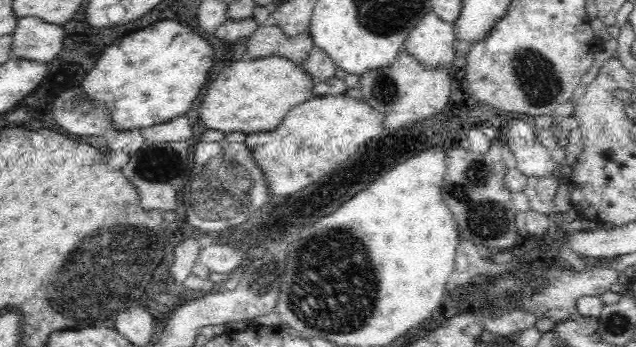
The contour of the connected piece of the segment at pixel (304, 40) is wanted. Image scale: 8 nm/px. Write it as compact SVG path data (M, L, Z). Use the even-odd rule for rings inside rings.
M276 24L261 25L255 29L250 35L246 47L246 59L280 55L292 62L302 64L310 56L315 44L309 30L300 31L300 33L290 36Z

